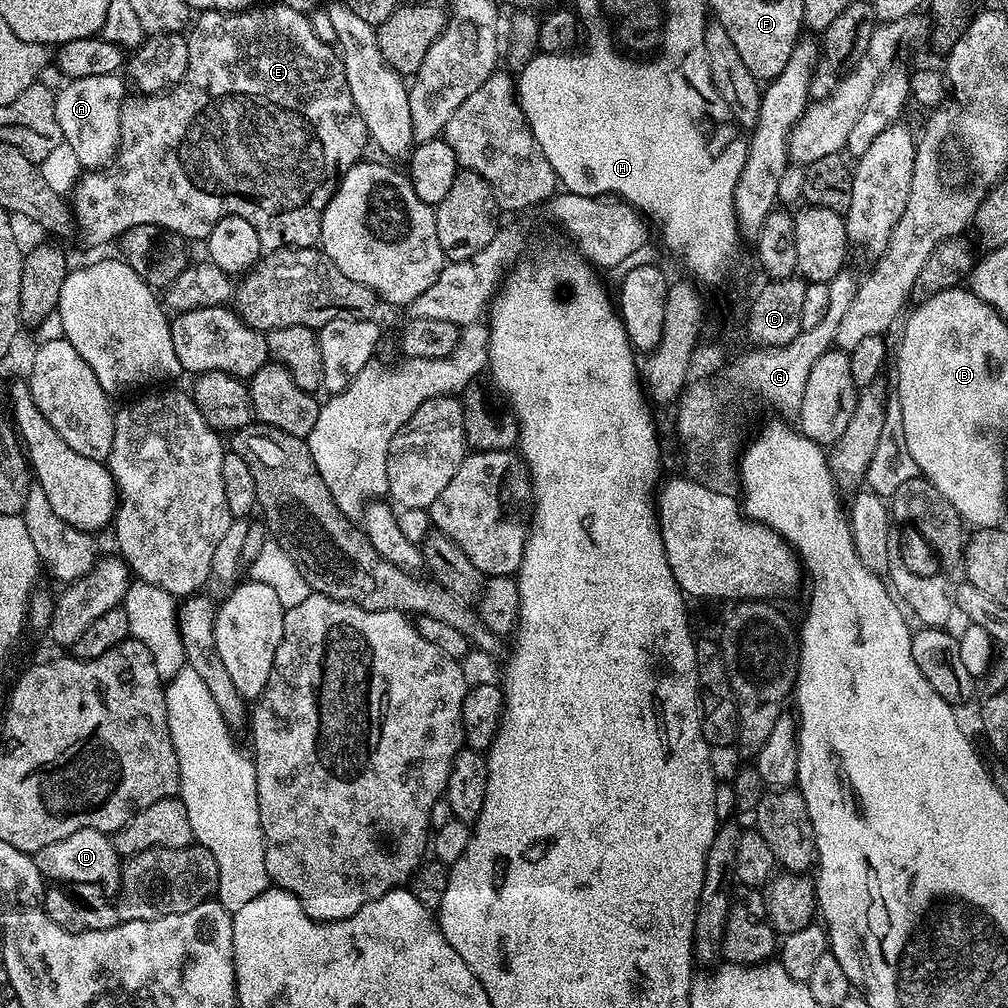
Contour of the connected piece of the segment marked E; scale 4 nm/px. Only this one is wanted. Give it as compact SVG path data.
M260 4L241 8L238 12L201 11L195 17L187 33L189 46L189 66L185 76L167 91L157 95L133 94L125 99L121 108L121 134L119 151L111 166L103 170L88 170L79 178L74 189L75 219L79 231L88 235L92 244L104 244L108 236L119 238L131 227L152 224L168 232L176 233L184 240L207 241L208 229L222 218L237 216L246 218L254 230L258 230L261 249L310 248L319 241L322 214L335 192L341 176L349 168L361 163L364 147L369 147L368 131L358 114L354 98L350 96L350 86L346 86L344 61L333 45L322 42L314 34L312 21L288 4Z

